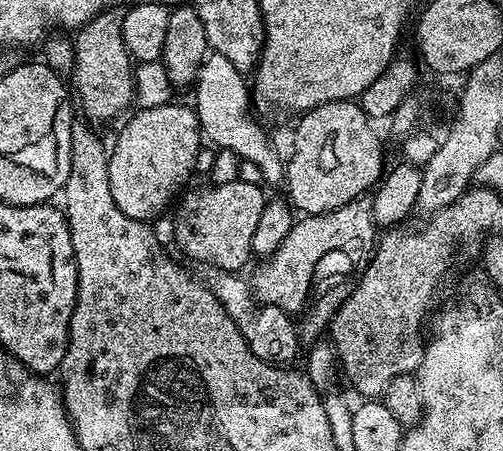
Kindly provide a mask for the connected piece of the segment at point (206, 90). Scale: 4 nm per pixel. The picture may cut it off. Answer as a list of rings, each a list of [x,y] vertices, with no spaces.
[[[212,52],[205,57],[194,91],[196,91],[194,107],[199,118],[201,137],[209,145],[217,149],[222,148],[224,150],[221,151],[258,167],[258,172],[263,178],[261,181],[267,187],[278,185],[281,187],[286,180],[286,164],[250,112],[251,93],[245,75],[225,57]]]

